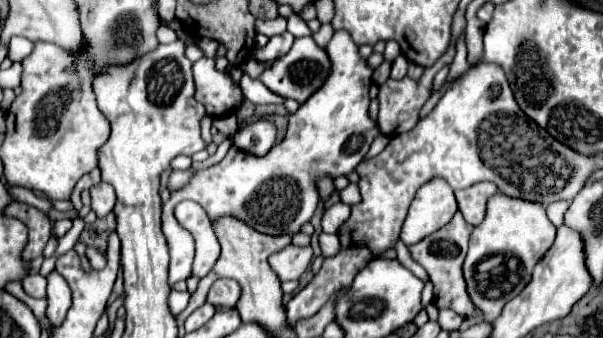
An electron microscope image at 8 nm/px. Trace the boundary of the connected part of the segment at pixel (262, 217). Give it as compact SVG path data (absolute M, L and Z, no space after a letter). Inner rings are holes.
M336 31L324 49L330 57L330 73L326 81L298 107L296 113L288 117L288 131L284 139L268 155L250 155L234 145L220 163L194 171L190 181L182 189L174 191L166 201L162 221L170 256L169 285L174 285L176 281L186 281L190 277L190 269L192 277L204 277L214 267L214 261L220 253L218 239L214 237L210 223L214 217L234 213L252 229L266 235L298 233L304 225L304 191L314 195L318 177L330 175L336 179L352 173L366 155L374 137L380 135L378 125L374 125L368 117L368 91L370 84L373 84L370 77L374 70L366 65L364 59L360 59L358 47L354 41L350 41L348 33ZM194 201L200 203L206 211ZM186 231L190 231L194 239Z

